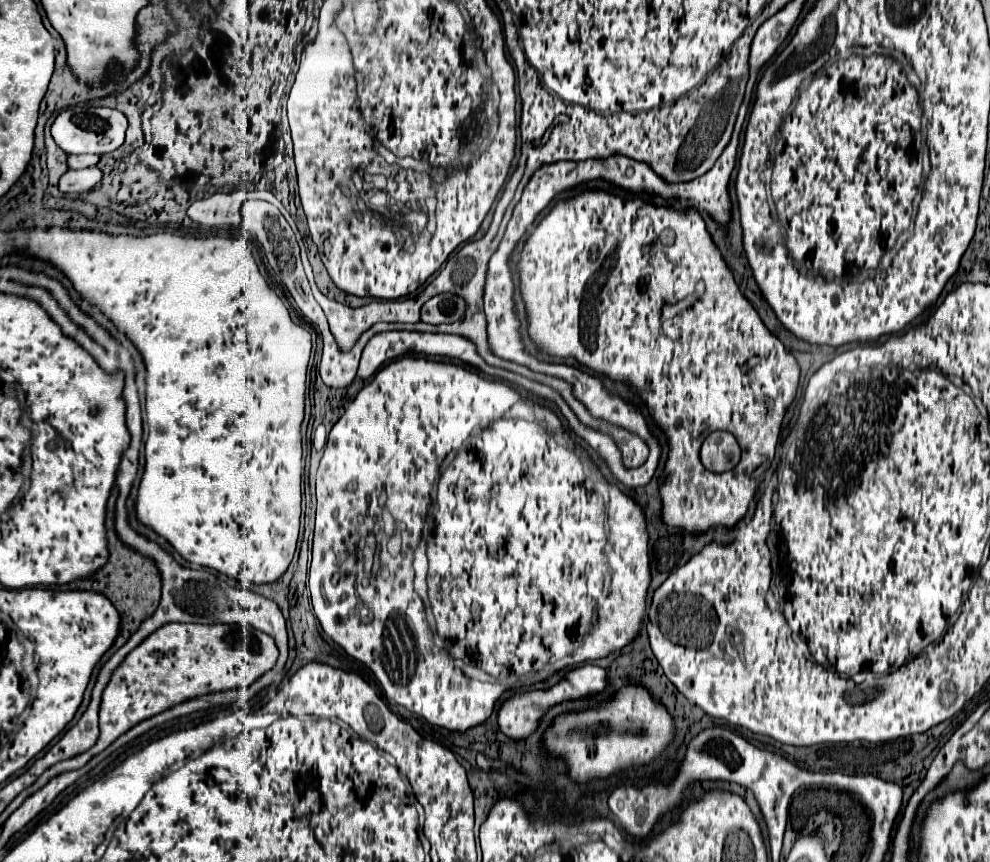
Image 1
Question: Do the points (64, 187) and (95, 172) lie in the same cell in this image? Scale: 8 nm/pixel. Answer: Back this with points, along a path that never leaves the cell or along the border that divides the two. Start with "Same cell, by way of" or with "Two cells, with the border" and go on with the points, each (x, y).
Same cell, by way of (64, 183)

